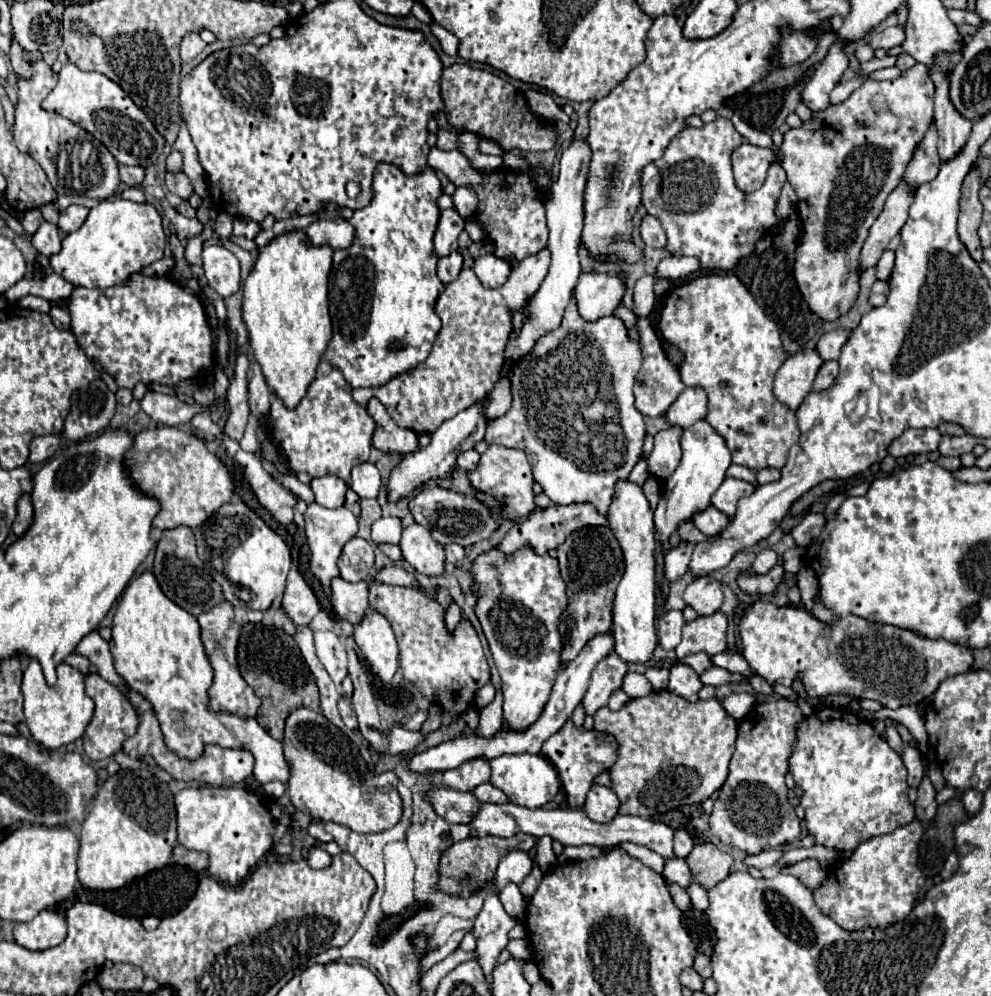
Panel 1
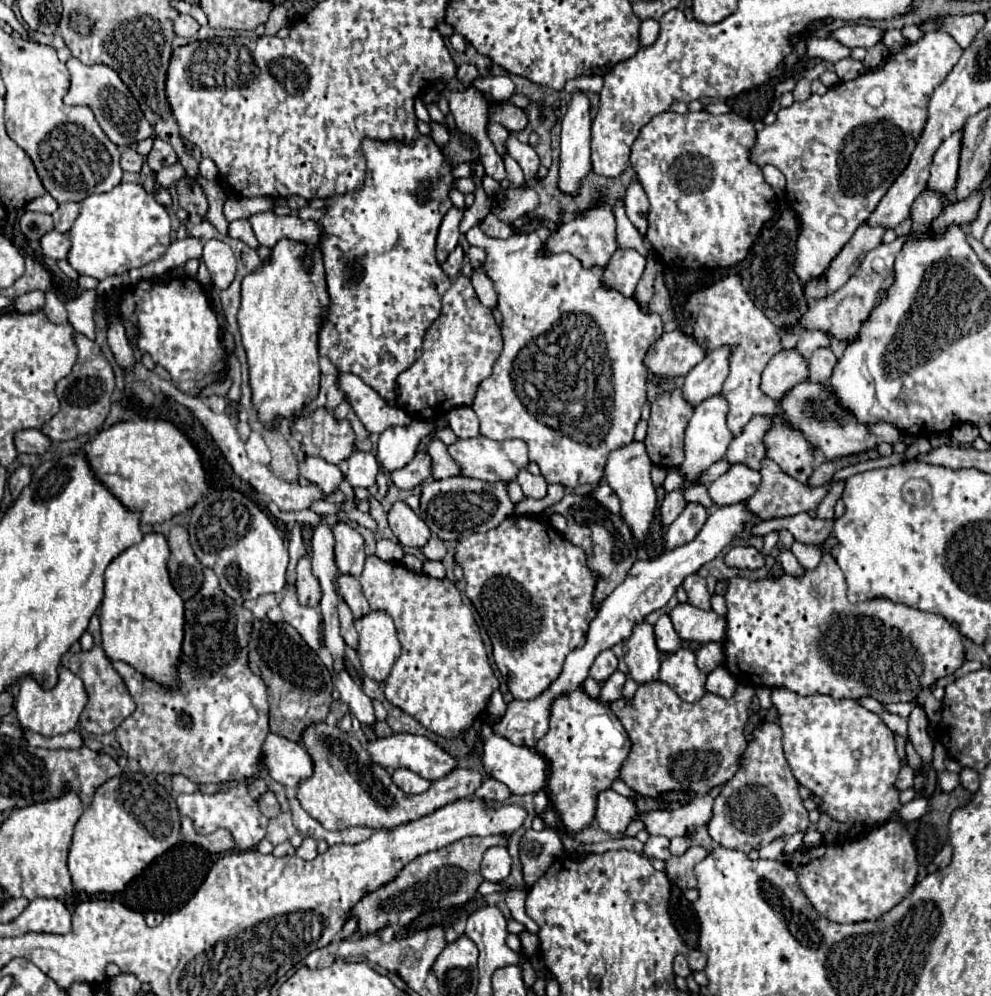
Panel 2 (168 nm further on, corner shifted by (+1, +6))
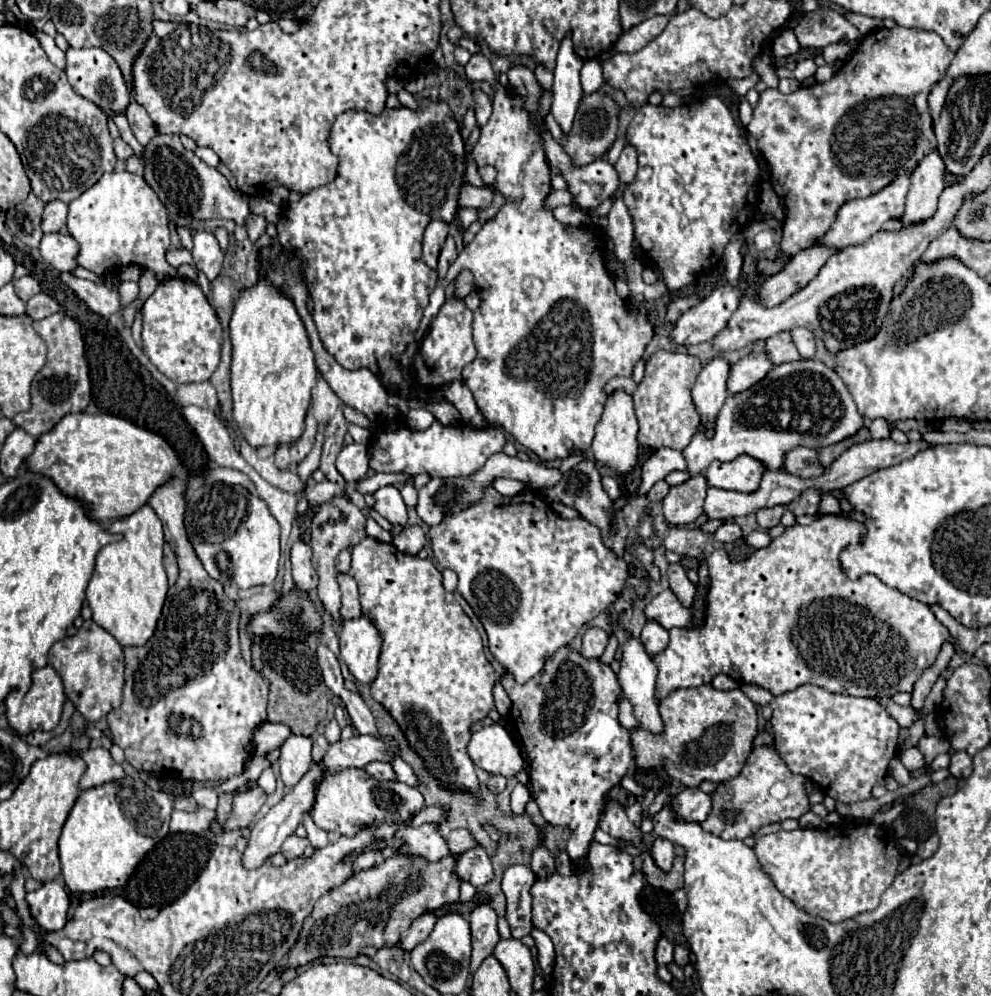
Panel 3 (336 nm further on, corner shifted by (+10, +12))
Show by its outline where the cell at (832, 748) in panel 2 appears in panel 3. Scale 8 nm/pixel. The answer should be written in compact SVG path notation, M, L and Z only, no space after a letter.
M798 686L792 692L774 696L772 702L774 746L790 772L812 780L824 794L836 802L854 804L872 798L872 788L888 774L888 762L898 754L898 724L892 720L880 700L858 698L848 694L832 694L820 686Z

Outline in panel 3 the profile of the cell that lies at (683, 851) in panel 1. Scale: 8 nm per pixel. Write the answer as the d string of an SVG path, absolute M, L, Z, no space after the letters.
M658 838L652 846L652 856L654 862L662 868L662 870L670 870L672 868L672 860L674 860L674 844L666 838Z

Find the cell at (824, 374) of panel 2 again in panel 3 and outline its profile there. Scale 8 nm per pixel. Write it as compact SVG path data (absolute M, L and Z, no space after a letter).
M794 328L794 330L790 330L790 334L792 334L792 340L794 340L800 356L806 358L806 360L814 358L814 354L816 354L814 334L810 330L806 330L806 328Z

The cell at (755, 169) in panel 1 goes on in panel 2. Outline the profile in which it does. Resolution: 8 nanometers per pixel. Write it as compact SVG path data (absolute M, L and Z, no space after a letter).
M925 32L921 36L921 40L917 40L915 44L905 44L901 48L901 52L897 54L889 54L887 60L885 60L885 66L875 70L875 72L865 72L861 76L857 76L855 80L849 80L849 82L839 82L835 86L831 86L827 90L827 94L823 96L817 96L817 94L811 94L805 102L793 102L789 108L781 108L777 112L777 120L769 126L765 126L759 134L757 134L757 144L755 144L755 162L759 162L759 166L765 166L765 164L773 164L777 166L785 178L787 178L787 196L789 196L789 204L791 208L795 210L797 218L799 218L799 224L801 224L801 232L799 232L799 238L797 238L797 258L795 258L795 272L799 274L799 280L801 282L807 282L809 278L815 278L819 274L823 274L823 270L827 270L827 262L831 262L831 258L835 258L835 254L849 242L849 238L853 236L853 232L869 218L871 210L875 210L875 206L879 204L879 200L883 198L883 194L889 190L889 186L897 180L899 176L899 168L901 172L907 168L909 164L909 158L911 158L911 152L913 148L917 146L917 140L925 128L925 122L927 122L927 104L929 104L929 96L933 94L933 90L947 78L947 74L953 70L953 66L957 64L957 60L961 58L963 54L963 48L959 48L959 44L945 32Z

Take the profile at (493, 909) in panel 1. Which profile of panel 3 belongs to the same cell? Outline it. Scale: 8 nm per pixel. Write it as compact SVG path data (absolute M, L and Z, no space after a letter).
M480 904L470 912L470 930L472 930L472 962L470 962L470 980L482 960L492 956L500 936L496 928L496 912L488 904Z

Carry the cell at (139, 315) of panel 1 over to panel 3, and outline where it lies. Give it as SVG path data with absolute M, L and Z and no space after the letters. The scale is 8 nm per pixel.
M170 278L160 282L142 308L142 342L150 362L172 382L192 384L208 380L220 362L222 326L200 286L192 280Z

